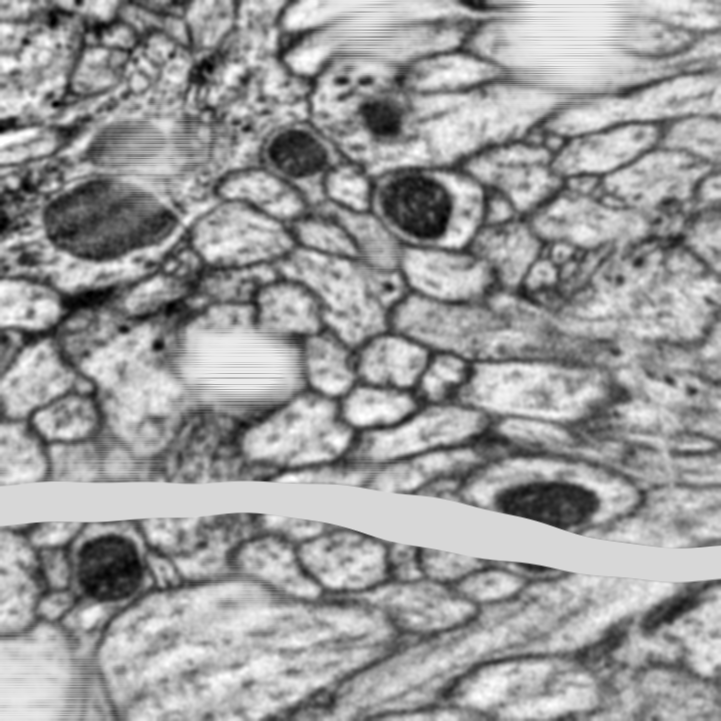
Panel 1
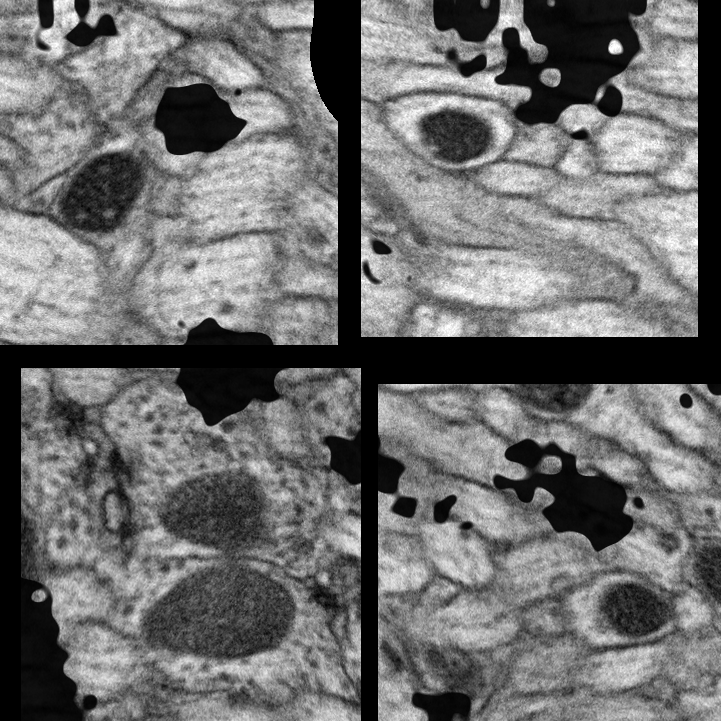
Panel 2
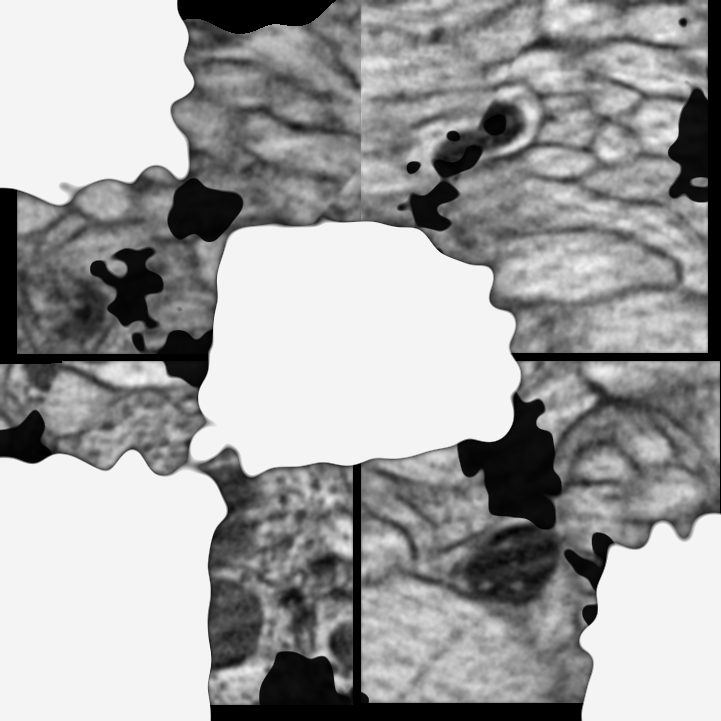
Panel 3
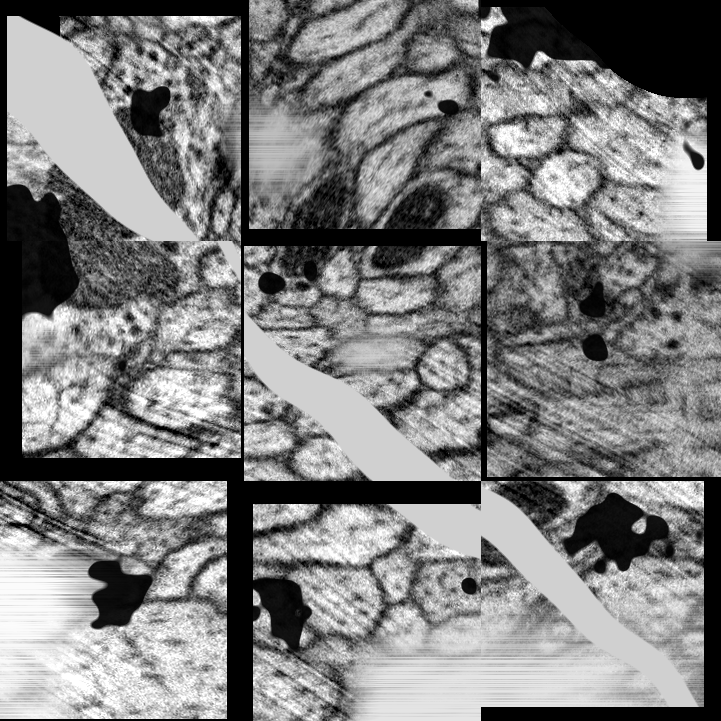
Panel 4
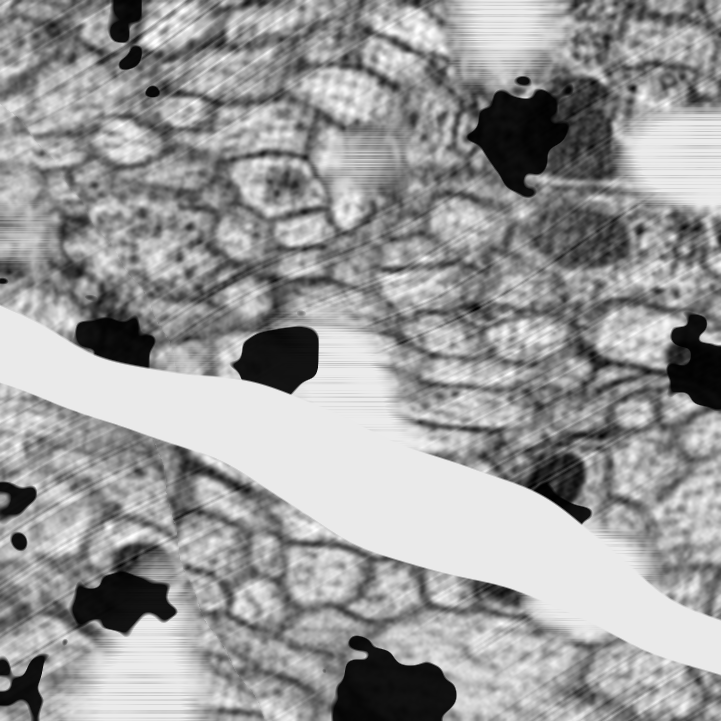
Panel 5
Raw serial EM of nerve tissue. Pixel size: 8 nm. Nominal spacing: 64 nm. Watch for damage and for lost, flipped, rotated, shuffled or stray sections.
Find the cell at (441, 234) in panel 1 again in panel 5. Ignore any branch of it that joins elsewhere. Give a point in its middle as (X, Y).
(275, 185)

